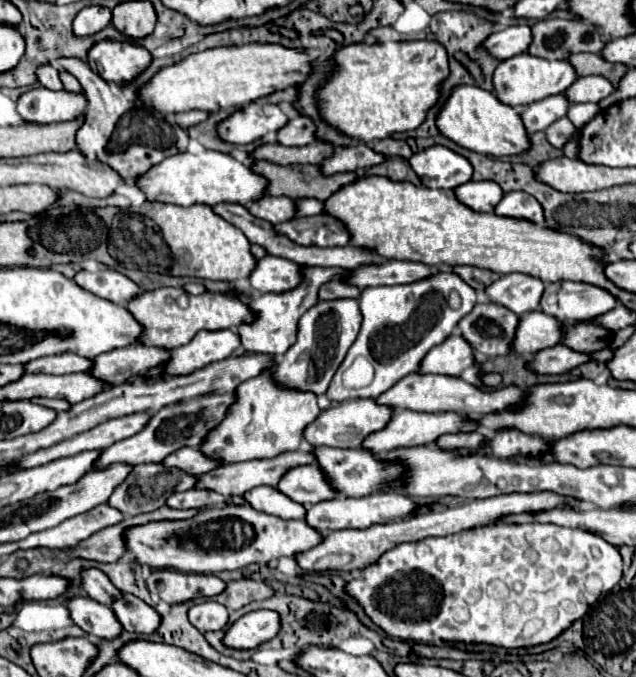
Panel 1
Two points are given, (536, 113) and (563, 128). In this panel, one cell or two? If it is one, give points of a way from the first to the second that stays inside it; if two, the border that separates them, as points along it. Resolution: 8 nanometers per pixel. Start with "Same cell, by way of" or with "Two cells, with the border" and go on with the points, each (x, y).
Two cells, with the border (544, 131), (547, 130), (547, 128), (549, 128), (551, 124), (554, 124), (557, 120), (559, 120), (559, 118), (563, 118), (563, 116), (568, 116)

